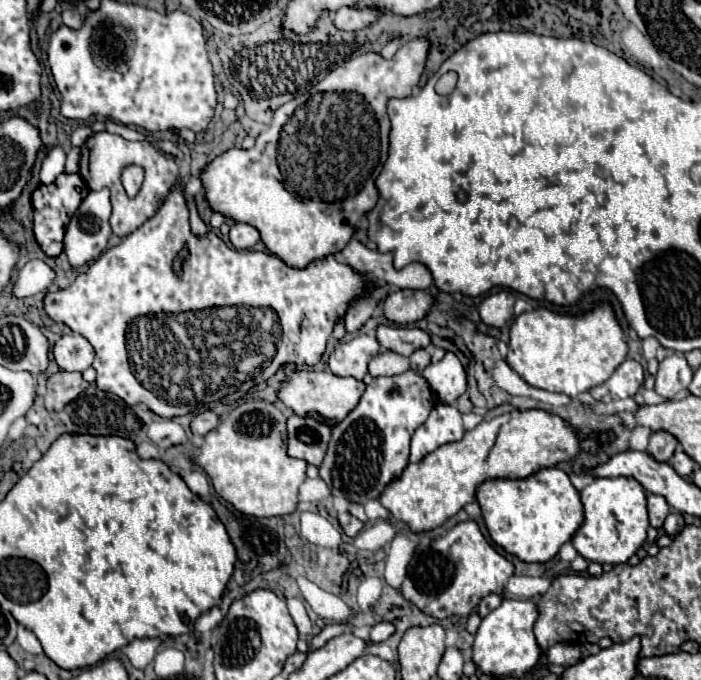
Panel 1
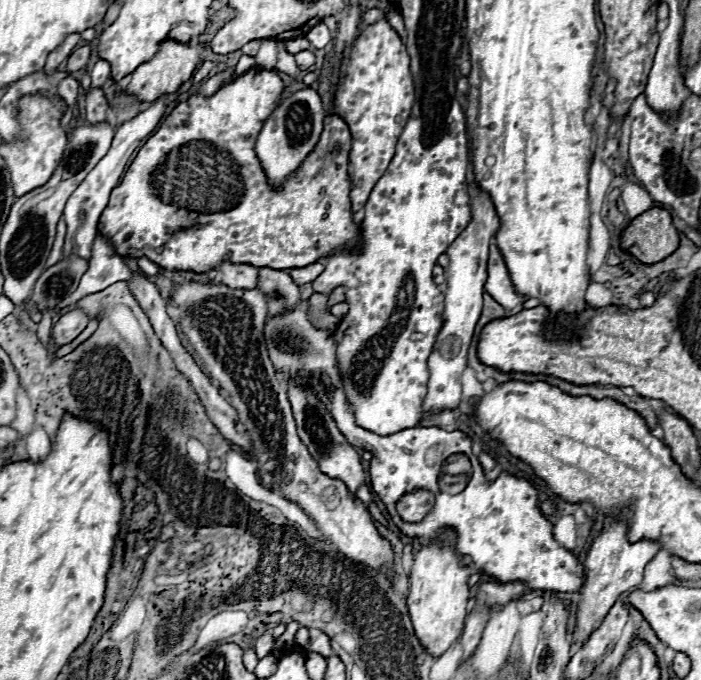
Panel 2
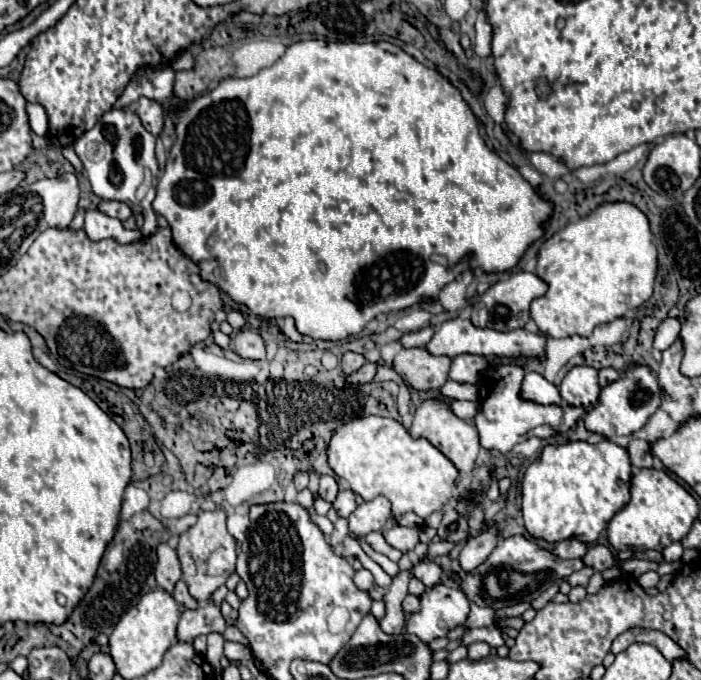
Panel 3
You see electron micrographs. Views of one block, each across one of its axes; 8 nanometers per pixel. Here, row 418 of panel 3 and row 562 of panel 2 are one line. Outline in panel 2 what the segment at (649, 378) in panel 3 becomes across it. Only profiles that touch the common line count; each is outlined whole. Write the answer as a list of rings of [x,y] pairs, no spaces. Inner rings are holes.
[[[614,520],[608,528],[602,530],[602,534],[594,540],[594,544],[588,550],[588,558],[584,562],[586,568],[586,580],[582,584],[582,590],[574,594],[574,608],[576,608],[576,620],[574,630],[570,630],[570,642],[582,646],[590,634],[596,630],[596,622],[602,620],[608,610],[614,606],[616,598],[626,592],[628,588],[642,582],[642,574],[646,564],[658,554],[660,546],[658,542],[640,540],[640,542],[628,542],[626,538],[626,520]]]

